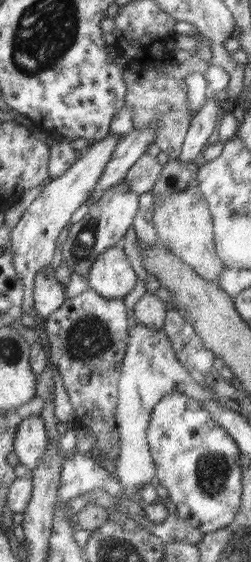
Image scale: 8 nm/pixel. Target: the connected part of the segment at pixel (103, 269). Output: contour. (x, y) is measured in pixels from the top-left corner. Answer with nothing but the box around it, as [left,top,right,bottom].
[86,248,136,299]

